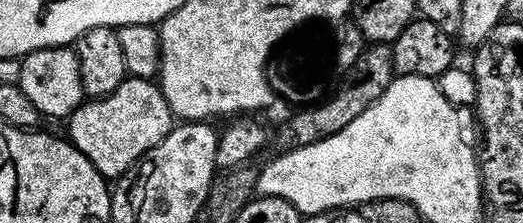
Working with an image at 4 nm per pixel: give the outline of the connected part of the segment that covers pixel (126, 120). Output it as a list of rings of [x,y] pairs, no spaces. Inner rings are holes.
[[[133,77],[124,78],[122,84],[114,87],[110,95],[99,99],[88,99],[66,118],[68,125],[67,140],[106,179],[121,177],[127,169],[150,147],[162,143],[168,132],[174,128],[174,114],[162,95],[155,80]]]

